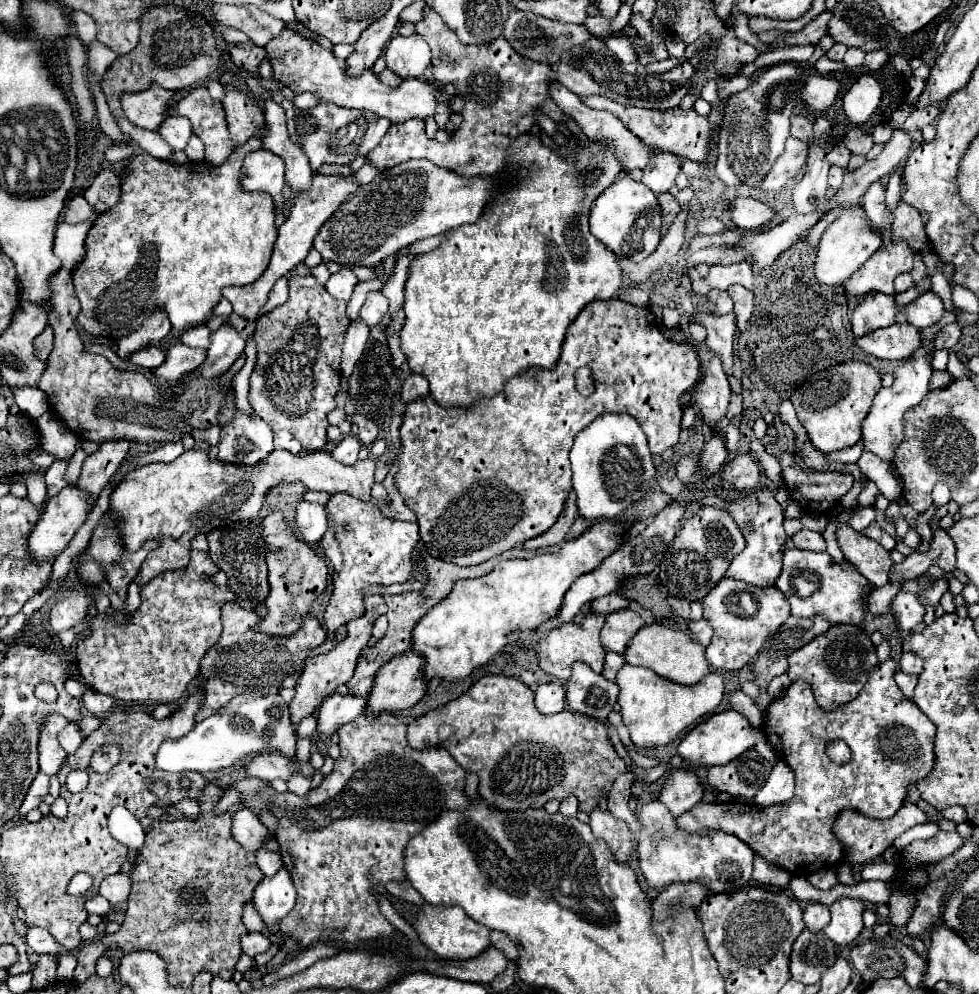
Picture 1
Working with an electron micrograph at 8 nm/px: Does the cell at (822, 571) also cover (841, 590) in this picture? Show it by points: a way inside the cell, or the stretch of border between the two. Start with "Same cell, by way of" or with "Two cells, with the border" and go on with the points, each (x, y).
Same cell, by way of (836, 577)

